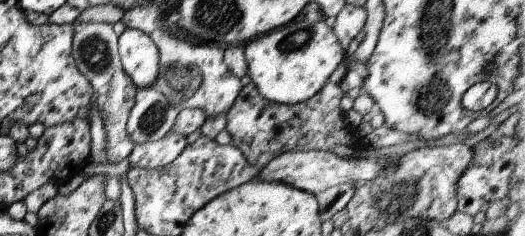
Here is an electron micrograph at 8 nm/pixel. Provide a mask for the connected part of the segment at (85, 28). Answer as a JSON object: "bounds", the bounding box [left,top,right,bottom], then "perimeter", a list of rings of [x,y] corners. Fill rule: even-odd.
{"bounds":[71,22,137,163],"perimeter":[[[72,22],[71,55],[76,68],[86,77],[93,90],[96,108],[102,119],[105,134],[105,152],[110,163],[126,158],[133,149],[133,142],[126,134],[125,124],[134,104],[137,88],[130,77],[122,70],[117,53],[117,36],[112,25],[107,23]]]}

